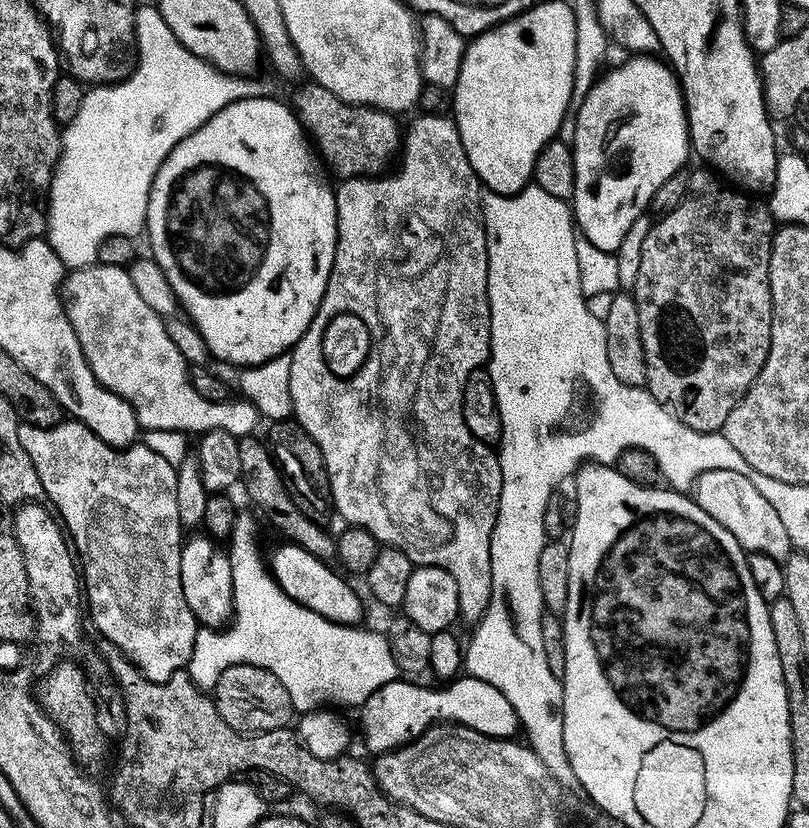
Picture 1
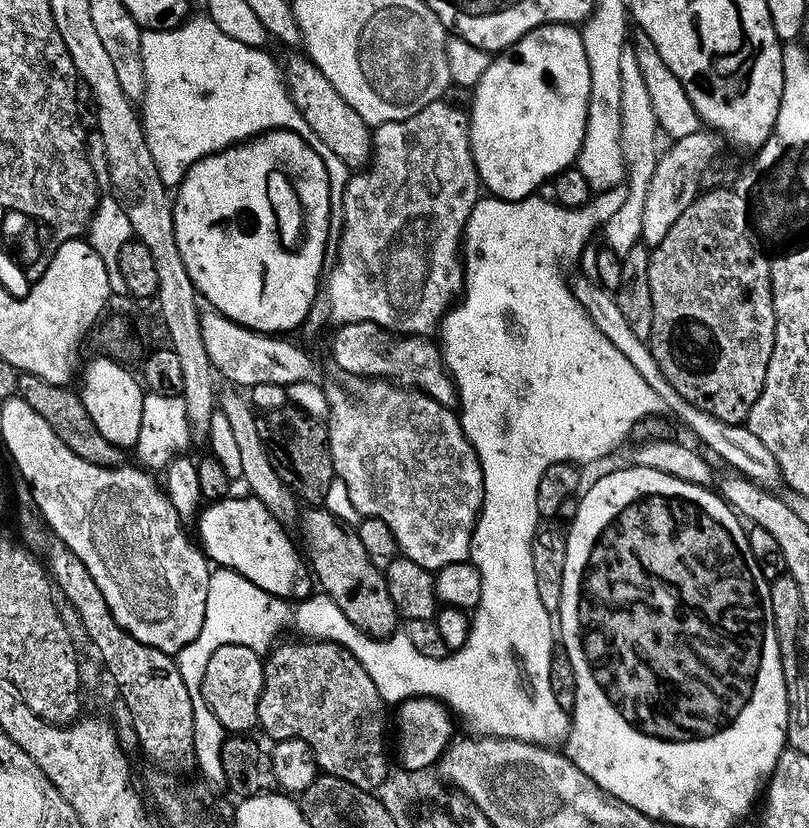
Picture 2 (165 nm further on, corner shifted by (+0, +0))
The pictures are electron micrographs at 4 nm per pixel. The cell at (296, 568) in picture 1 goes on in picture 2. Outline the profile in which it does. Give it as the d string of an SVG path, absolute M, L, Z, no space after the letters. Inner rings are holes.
M255 498L232 499L217 500L211 505L212 528L200 532L199 543L204 555L209 561L236 571L274 596L290 597L296 584L303 582L304 572L306 576L305 561L302 556L300 561L295 546L280 529L283 528L281 521L264 507L264 503Z

